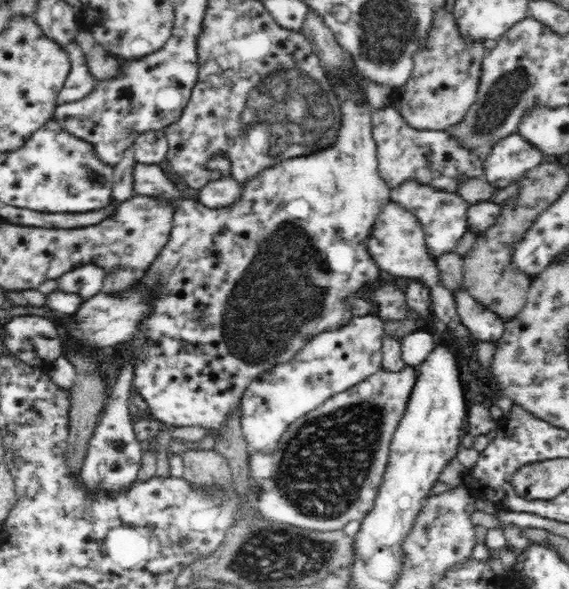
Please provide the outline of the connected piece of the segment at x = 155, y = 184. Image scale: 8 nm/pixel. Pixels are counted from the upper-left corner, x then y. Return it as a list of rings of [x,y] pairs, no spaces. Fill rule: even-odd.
[[[135,163],[134,191],[137,195],[165,199],[168,203],[177,203],[182,197],[158,164]]]

